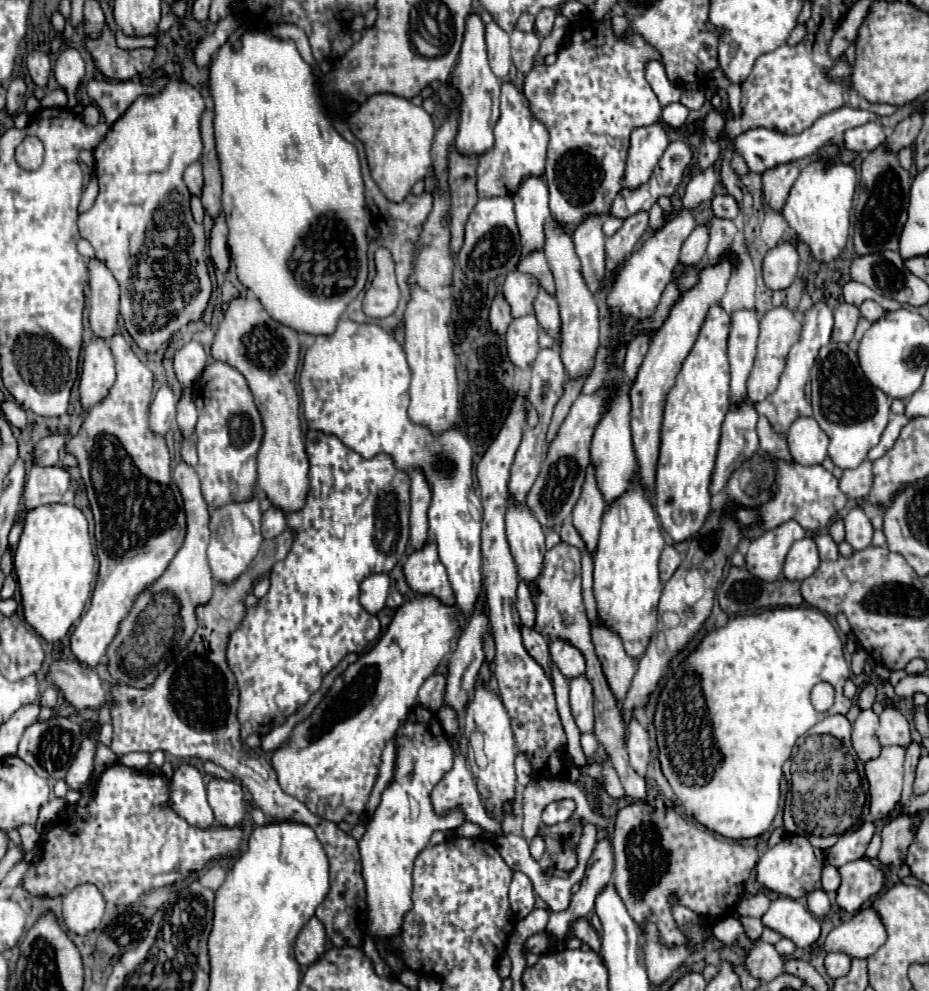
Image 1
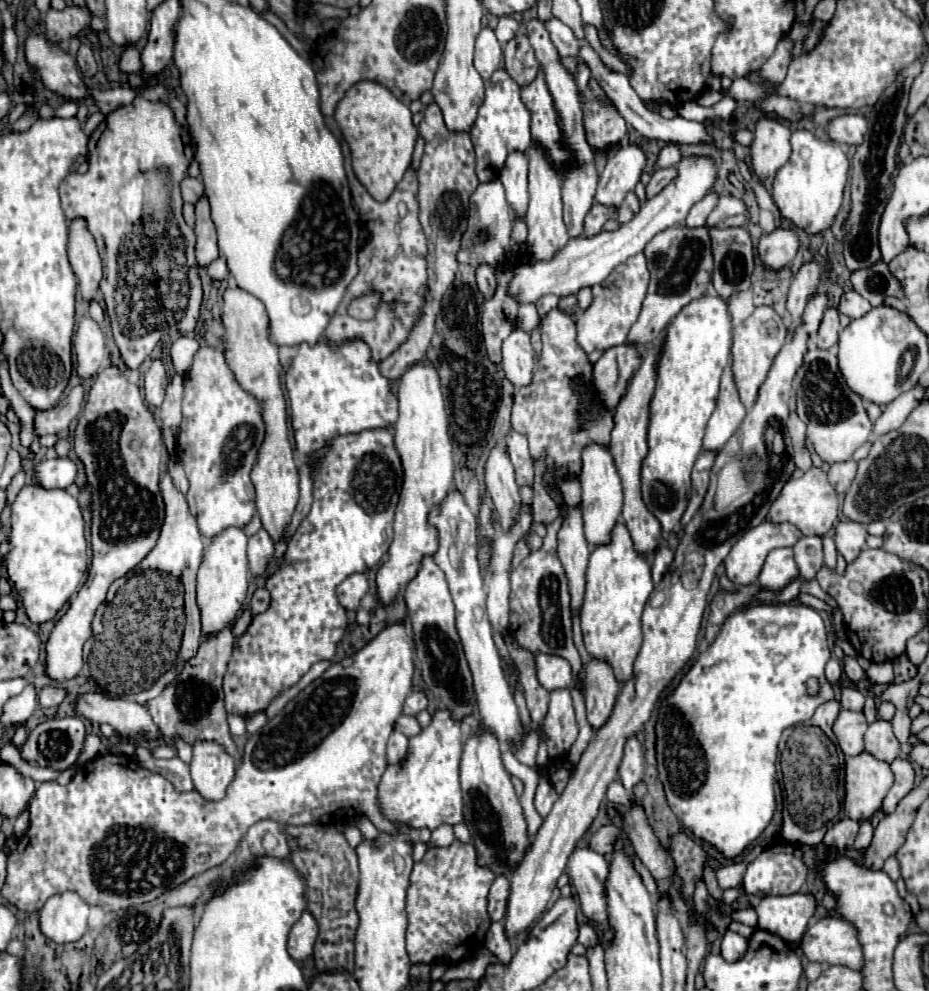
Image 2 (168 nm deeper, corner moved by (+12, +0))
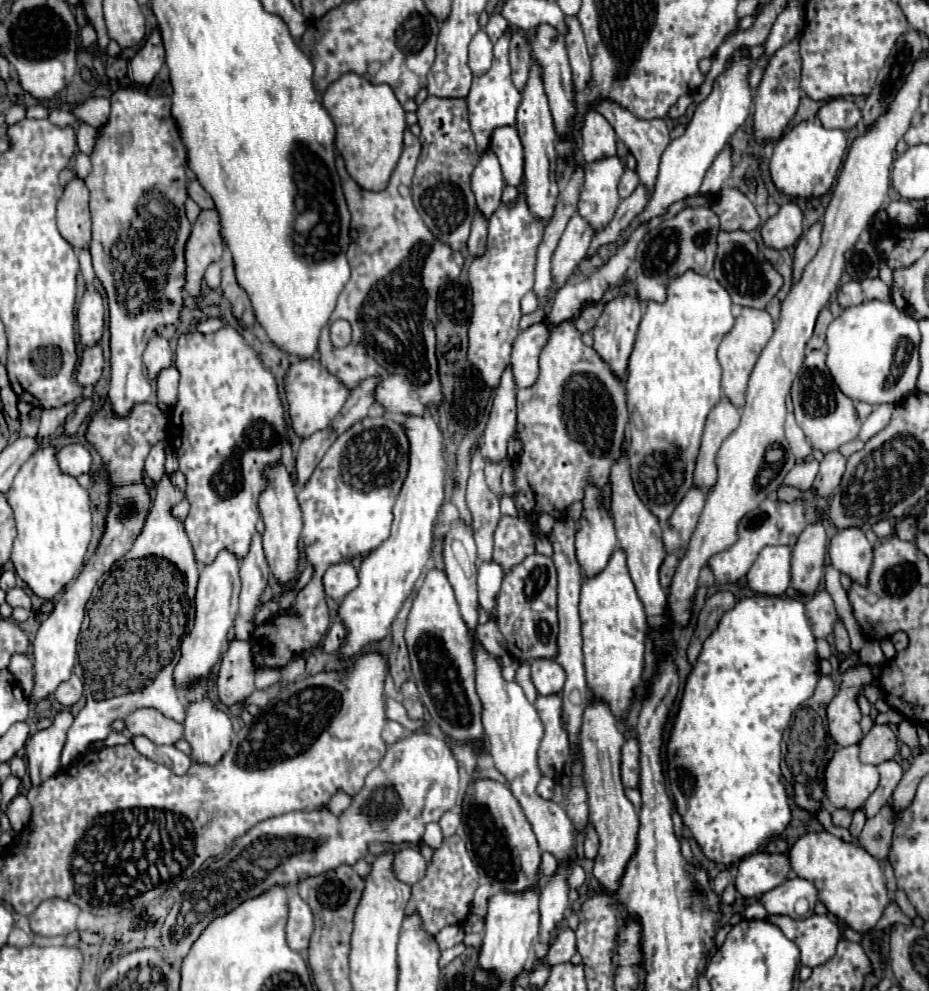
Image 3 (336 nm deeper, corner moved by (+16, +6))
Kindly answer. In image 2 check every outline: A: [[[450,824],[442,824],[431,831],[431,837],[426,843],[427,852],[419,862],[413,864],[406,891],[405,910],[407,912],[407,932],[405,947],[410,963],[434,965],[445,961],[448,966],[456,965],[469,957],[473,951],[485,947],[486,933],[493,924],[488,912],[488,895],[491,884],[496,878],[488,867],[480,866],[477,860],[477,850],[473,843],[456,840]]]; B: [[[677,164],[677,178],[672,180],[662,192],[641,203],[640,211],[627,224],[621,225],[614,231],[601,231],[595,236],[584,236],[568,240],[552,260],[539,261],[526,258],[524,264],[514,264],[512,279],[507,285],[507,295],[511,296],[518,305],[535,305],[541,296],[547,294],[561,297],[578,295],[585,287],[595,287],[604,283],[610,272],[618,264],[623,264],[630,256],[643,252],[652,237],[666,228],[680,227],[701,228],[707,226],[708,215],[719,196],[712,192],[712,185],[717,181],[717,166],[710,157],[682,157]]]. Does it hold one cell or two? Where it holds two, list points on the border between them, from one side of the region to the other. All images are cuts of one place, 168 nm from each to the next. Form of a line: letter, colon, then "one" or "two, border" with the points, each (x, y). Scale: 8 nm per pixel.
A: two, border (455, 839), (447, 846), (429, 847)
B: two, border (711, 192), (709, 191), (704, 195), (689, 210), (684, 220), (685, 224)

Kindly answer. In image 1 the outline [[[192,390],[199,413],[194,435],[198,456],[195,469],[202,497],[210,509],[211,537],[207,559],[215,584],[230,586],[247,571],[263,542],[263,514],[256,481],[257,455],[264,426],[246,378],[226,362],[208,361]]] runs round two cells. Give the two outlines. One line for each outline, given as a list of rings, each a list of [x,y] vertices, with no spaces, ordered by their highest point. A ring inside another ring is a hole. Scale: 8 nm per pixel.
[[[212,359],[192,390],[199,413],[194,435],[198,456],[195,469],[205,504],[215,510],[230,503],[247,503],[257,494],[257,455],[264,436],[262,418],[247,380],[233,366]]]
[[[256,494],[247,503],[230,503],[227,507],[210,510],[211,537],[207,547],[207,559],[215,584],[231,585],[247,571],[255,560],[263,542],[261,534],[262,512],[260,496]]]

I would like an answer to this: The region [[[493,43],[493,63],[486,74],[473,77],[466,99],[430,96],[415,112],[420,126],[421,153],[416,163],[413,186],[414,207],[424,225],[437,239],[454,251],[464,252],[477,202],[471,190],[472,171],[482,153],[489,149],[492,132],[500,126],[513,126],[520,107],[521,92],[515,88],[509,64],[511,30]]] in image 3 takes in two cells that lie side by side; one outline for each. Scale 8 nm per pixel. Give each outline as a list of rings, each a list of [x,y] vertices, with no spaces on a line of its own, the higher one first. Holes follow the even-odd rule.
[[[508,27],[503,37],[493,43],[493,63],[486,74],[473,77],[468,94],[466,95],[469,110],[469,123],[476,141],[478,155],[489,149],[492,132],[500,126],[513,126],[517,119],[517,110],[520,107],[521,92],[515,88],[511,77],[509,64],[509,47],[511,41],[511,30]]]
[[[430,96],[415,112],[420,126],[421,153],[416,163],[413,186],[414,207],[424,225],[437,239],[454,251],[464,252],[471,231],[477,202],[471,190],[472,171],[480,155],[469,123],[469,110],[464,98]]]

